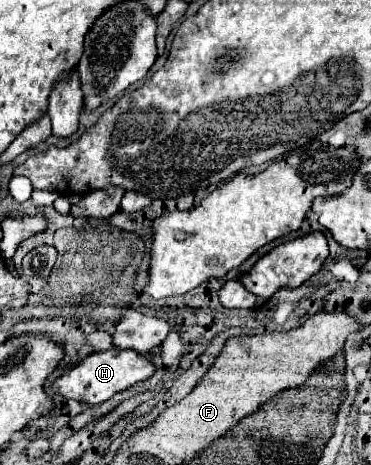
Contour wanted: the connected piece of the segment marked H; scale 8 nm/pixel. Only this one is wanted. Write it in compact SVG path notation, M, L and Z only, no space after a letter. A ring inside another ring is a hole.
M110 348L106 352L94 352L88 358L84 358L76 368L68 370L62 378L58 378L52 386L52 390L64 398L72 398L78 402L84 402L88 406L102 404L110 400L116 392L132 388L136 382L148 380L156 372L156 366L150 362L150 358L134 352L134 350L122 350L122 348Z

